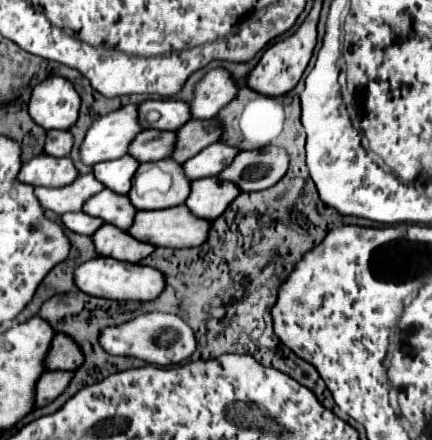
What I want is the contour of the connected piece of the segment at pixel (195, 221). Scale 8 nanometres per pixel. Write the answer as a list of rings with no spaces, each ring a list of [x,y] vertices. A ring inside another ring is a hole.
[[[185,205],[163,211],[139,211],[127,233],[155,247],[197,247],[207,239],[209,221],[189,213]]]

